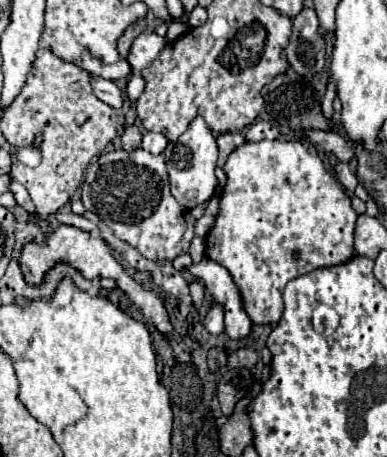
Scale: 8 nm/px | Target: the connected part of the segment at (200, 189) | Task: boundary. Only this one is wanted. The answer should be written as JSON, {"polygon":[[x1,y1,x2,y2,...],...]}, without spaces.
{"polygon":[[194,117,194,121,190,121,188,129,178,137,178,141,168,143,168,147,164,149,164,159,170,175,170,191,180,205,184,205,186,209,194,209,196,205,212,197,218,185,214,175,218,161,218,145,216,145,216,137,212,135,212,131,208,129,202,117]]}

